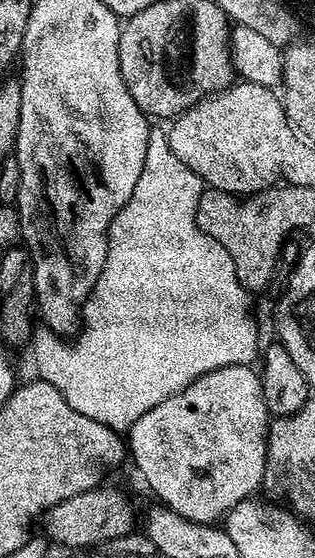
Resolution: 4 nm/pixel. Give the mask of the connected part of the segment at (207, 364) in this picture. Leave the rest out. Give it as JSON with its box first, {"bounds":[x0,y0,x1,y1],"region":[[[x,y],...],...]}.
{"bounds":[31,129,258,432],"region":[[[150,129],[147,140],[147,160],[143,160],[143,172],[139,172],[139,180],[135,180],[131,198],[127,200],[127,204],[123,204],[121,211],[113,218],[109,229],[105,263],[95,280],[93,290],[83,303],[83,321],[75,337],[66,340],[48,328],[37,328],[32,333],[31,347],[33,346],[33,362],[37,365],[36,377],[40,381],[51,384],[51,388],[55,388],[59,396],[63,396],[65,403],[75,408],[75,412],[83,412],[83,416],[95,420],[100,426],[108,426],[114,432],[128,431],[129,427],[135,424],[135,420],[143,416],[143,412],[151,412],[155,404],[167,400],[173,394],[178,394],[184,386],[190,386],[199,376],[228,366],[247,366],[254,361],[253,357],[258,357],[257,320],[254,307],[251,305],[250,291],[245,290],[243,284],[239,284],[239,276],[235,272],[235,264],[231,256],[227,256],[227,248],[223,248],[219,240],[207,236],[197,227],[197,205],[201,199],[202,189],[201,177],[187,164],[183,164],[183,160],[179,160],[175,152],[171,152],[168,133],[164,129]]]}

